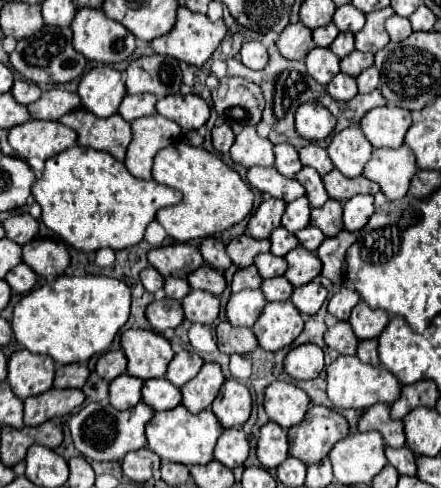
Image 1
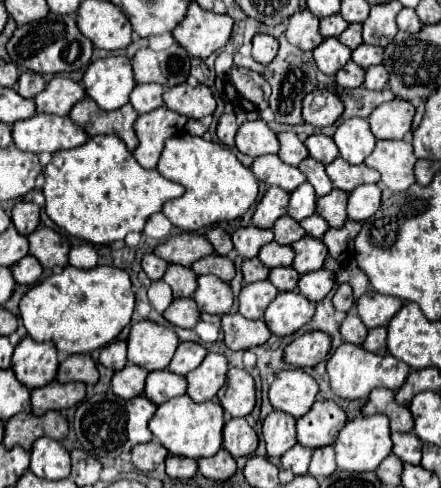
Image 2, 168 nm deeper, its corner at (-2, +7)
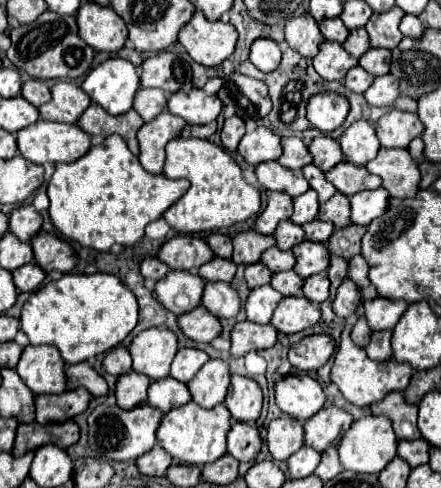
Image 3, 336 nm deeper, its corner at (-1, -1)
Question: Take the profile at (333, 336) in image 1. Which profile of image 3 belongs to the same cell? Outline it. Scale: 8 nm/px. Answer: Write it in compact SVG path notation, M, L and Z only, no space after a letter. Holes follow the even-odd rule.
M361 316L361 318L357 320L357 324L353 326L353 330L351 330L351 340L353 340L359 348L365 348L365 346L369 344L369 338L371 338L371 330L367 328L365 318Z

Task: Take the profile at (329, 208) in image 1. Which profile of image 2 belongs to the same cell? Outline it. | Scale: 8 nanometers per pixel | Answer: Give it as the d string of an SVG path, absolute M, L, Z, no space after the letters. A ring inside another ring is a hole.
M334 188L328 196L318 198L316 204L316 214L320 214L332 228L342 228L342 224L348 220L346 218L346 204L348 204L348 194L342 190Z

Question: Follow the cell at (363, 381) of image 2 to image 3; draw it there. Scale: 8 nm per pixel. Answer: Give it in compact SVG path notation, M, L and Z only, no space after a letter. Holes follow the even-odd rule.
M347 326L341 334L341 344L338 346L333 368L331 368L331 382L337 384L337 388L345 396L345 400L355 406L371 406L373 402L381 400L389 392L405 392L405 388L411 382L413 368L409 364L399 364L399 362L397 364L395 362L379 364L379 362L367 358L365 350L355 346L353 340L349 338L349 332L351 332L351 328Z

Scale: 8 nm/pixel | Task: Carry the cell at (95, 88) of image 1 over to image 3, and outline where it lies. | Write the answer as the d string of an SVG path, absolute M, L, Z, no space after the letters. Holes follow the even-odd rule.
M111 58L93 68L83 80L81 88L93 102L117 116L131 110L135 90L139 88L139 76L131 62Z

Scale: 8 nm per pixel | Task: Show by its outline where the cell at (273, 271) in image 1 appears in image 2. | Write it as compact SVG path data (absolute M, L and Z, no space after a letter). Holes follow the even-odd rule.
M270 242L266 246L260 248L258 258L268 266L268 268L276 268L276 266L290 266L294 260L294 250L292 246L282 246L276 242Z

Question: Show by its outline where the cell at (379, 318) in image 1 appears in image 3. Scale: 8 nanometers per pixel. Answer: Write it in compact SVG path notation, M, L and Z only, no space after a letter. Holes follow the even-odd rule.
M387 298L365 300L365 318L373 332L391 330L399 322L405 308L407 308L407 302L403 300L387 300Z

